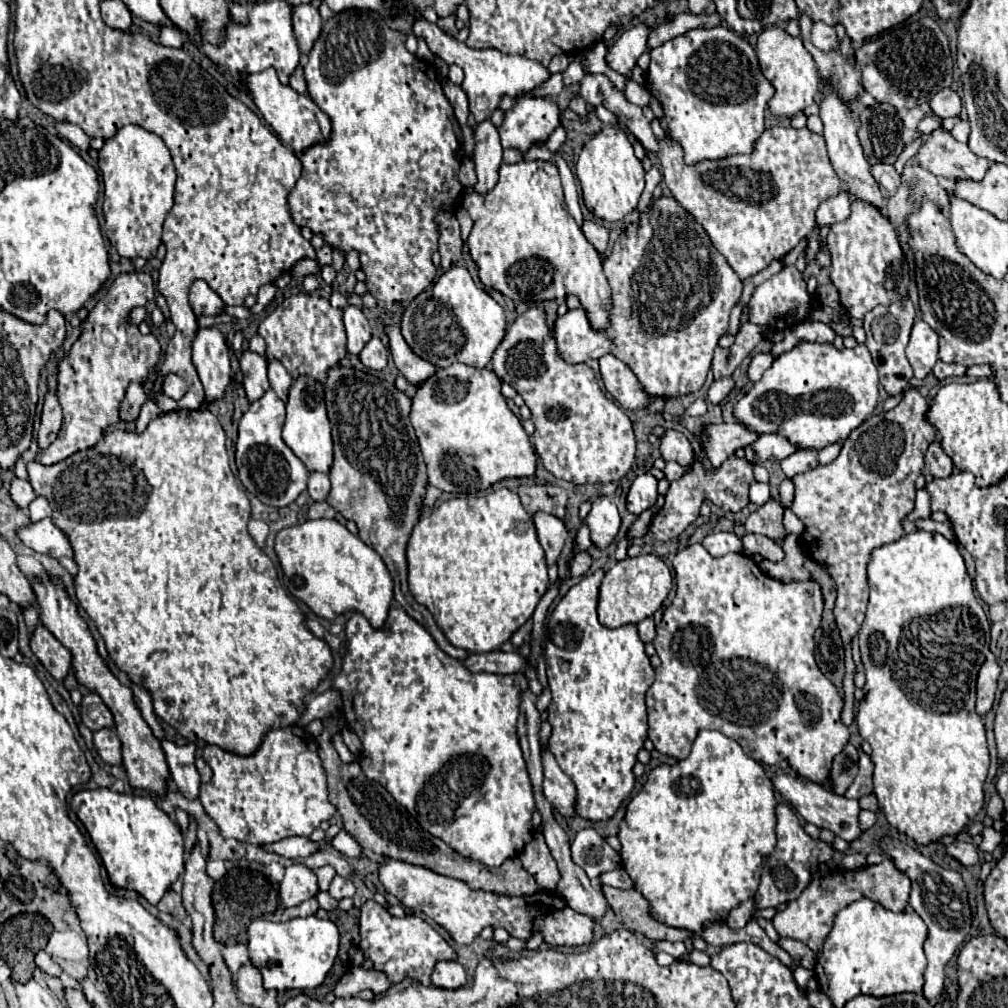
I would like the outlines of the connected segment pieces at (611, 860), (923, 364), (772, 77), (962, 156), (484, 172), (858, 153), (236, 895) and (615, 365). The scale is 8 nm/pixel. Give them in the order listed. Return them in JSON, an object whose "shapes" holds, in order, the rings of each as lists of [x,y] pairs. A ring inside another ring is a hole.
{"shapes":[[[[582,829],[576,835],[572,841],[572,859],[586,871],[592,883],[600,883],[602,873],[620,867],[620,855],[594,829]]],[[[920,317],[914,321],[906,355],[914,369],[914,377],[920,381],[932,373],[938,361],[938,333]]],[[[768,27],[758,35],[756,55],[760,61],[760,69],[764,77],[774,85],[776,95],[768,101],[768,107],[778,117],[794,117],[796,113],[804,111],[804,107],[814,103],[814,95],[820,89],[818,67],[812,55],[806,51],[800,37],[788,35],[782,27]]],[[[936,129],[930,135],[930,141],[920,147],[916,159],[934,175],[952,181],[982,181],[990,167],[988,159],[974,155],[966,143],[958,143],[948,131],[942,129]]],[[[490,119],[482,121],[474,131],[476,147],[474,147],[474,165],[476,165],[476,185],[474,191],[486,195],[494,189],[498,181],[498,169],[502,163],[502,145],[496,127]]],[[[826,83],[826,95],[820,103],[820,119],[824,123],[824,133],[822,135],[824,135],[826,145],[828,145],[828,155],[830,155],[832,167],[834,167],[836,175],[840,177],[840,181],[846,185],[848,193],[858,201],[870,203],[876,209],[882,209],[884,197],[880,193],[880,187],[878,187],[876,179],[870,173],[870,163],[866,161],[866,157],[862,153],[862,145],[858,141],[858,135],[856,135],[858,117],[856,117],[856,113],[852,113],[848,109],[846,103],[842,103],[842,99],[838,99],[838,95],[834,95],[834,89],[830,87],[830,83]]],[[[234,867],[234,869],[228,869],[228,873],[220,881],[214,883],[212,905],[216,911],[214,939],[222,945],[236,945],[236,943],[248,941],[246,927],[248,927],[250,919],[256,919],[256,917],[262,917],[266,913],[276,911],[278,893],[270,885],[266,875],[252,871],[252,869],[244,869],[244,867]]],[[[604,355],[600,359],[600,373],[604,379],[606,391],[624,409],[640,409],[648,405],[650,399],[642,395],[642,387],[638,387],[638,379],[634,379],[634,373],[614,355]]]]}

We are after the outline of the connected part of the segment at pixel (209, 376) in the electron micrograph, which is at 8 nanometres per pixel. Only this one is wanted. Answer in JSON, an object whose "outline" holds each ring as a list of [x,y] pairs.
{"outline":[[[216,327],[198,329],[192,341],[192,363],[204,385],[208,401],[222,399],[226,385],[232,381],[230,353],[224,335]]]}

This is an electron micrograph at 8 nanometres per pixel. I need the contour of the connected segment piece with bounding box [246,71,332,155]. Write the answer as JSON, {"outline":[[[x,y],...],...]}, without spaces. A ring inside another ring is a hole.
{"outline":[[[262,71],[258,75],[248,75],[246,85],[248,85],[248,91],[250,91],[256,107],[260,109],[262,117],[266,119],[266,123],[274,129],[274,133],[280,137],[282,143],[286,143],[288,147],[294,149],[296,155],[302,155],[308,147],[312,147],[316,143],[330,141],[332,129],[330,129],[328,115],[322,113],[318,109],[318,105],[312,99],[308,99],[308,95],[300,95],[292,87],[278,83],[276,71]]]}

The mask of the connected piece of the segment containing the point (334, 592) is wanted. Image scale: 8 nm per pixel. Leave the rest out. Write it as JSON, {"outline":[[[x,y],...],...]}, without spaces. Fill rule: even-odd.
{"outline":[[[316,519],[282,529],[276,535],[276,555],[290,595],[306,603],[318,617],[336,619],[346,611],[362,613],[374,629],[382,629],[394,599],[394,581],[380,555],[336,519]]]}

